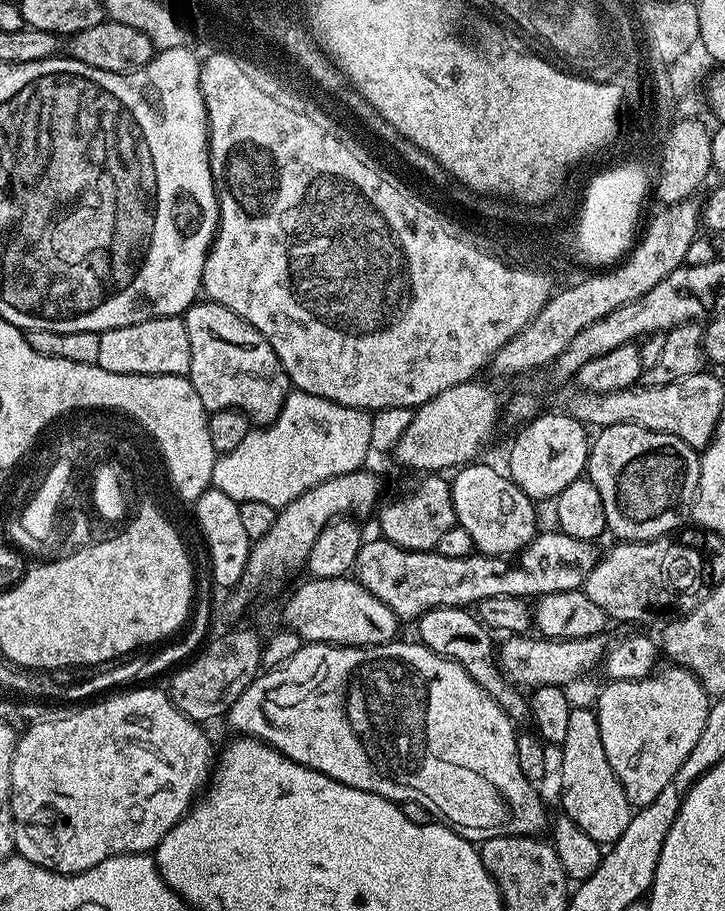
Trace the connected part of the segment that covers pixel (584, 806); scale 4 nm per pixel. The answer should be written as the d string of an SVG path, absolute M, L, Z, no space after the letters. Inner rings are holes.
M573 707L561 752L564 752L560 756L560 780L564 783L563 815L582 826L582 830L586 830L586 834L602 846L610 846L620 837L622 830L630 826L634 809L626 798L626 790L622 790L622 782L618 782L606 758L606 750L602 750L598 718L591 707Z

